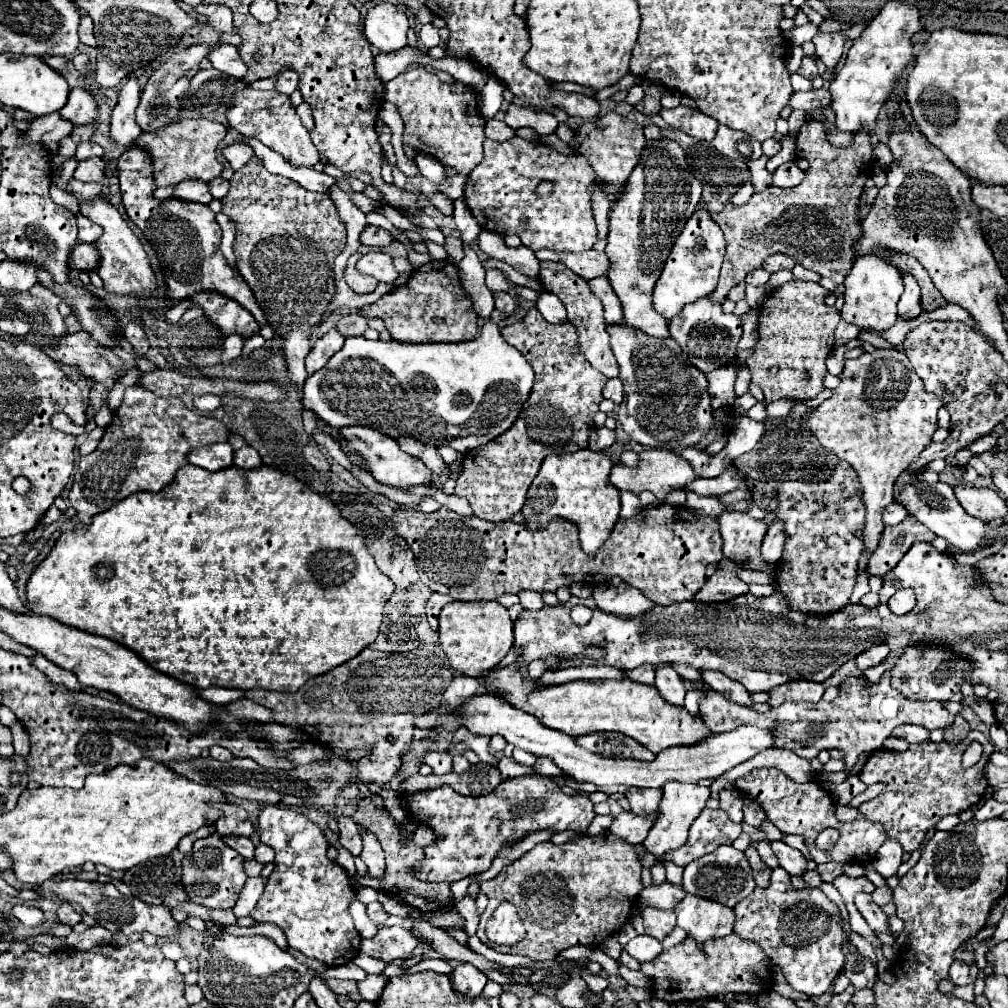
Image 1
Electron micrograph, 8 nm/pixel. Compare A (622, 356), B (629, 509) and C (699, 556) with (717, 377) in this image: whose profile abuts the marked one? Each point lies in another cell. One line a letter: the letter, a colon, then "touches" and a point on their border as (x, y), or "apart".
A: touches (708, 393)
B: apart
C: apart

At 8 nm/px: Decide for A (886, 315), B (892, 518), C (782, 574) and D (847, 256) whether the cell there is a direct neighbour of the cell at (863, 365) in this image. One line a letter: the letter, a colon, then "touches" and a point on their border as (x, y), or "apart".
A: apart
B: touches (883, 511)
C: touches (860, 499)
D: apart

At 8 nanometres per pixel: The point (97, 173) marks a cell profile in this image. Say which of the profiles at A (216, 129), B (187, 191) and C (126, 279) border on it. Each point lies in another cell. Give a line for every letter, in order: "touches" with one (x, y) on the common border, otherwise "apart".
A: apart
B: apart
C: touches (103, 199)

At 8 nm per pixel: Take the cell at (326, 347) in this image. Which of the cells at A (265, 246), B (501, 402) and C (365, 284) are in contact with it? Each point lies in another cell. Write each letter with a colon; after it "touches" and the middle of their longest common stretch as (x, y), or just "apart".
A: touches (304, 363)
B: touches (330, 358)
C: apart

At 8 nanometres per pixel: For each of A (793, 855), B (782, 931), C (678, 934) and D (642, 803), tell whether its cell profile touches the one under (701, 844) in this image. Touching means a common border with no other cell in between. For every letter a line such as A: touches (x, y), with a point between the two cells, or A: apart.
A: apart
B: apart
C: apart
D: apart

